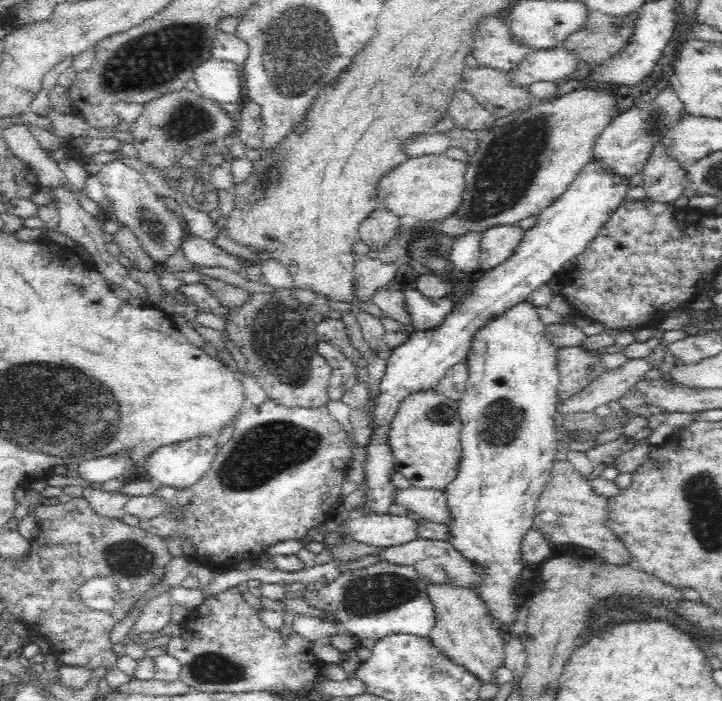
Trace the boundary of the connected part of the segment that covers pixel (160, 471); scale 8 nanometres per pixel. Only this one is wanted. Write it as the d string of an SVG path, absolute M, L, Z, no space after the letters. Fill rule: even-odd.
M198 437L180 445L168 445L155 450L146 460L142 476L159 482L161 486L183 489L196 484L209 471L218 452L217 437Z

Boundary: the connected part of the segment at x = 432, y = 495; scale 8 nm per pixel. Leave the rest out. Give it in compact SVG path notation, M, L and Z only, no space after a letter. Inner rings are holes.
M408 486L408 488L395 489L390 499L394 505L398 504L404 506L406 510L416 512L421 520L444 525L450 522L446 495L443 491Z

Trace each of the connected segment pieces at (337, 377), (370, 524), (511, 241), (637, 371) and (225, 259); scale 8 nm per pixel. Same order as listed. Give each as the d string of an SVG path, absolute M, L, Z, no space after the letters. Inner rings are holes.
M329 341L318 344L320 346L320 354L327 359L332 367L330 382L328 382L327 401L341 400L343 394L356 383L356 364L341 351L341 348L332 345Z
M376 514L353 515L339 527L339 532L350 536L352 540L366 544L389 548L401 546L417 538L416 520L406 515Z
M520 225L495 226L485 230L478 242L478 272L488 271L504 262L514 252L524 232Z
M644 358L628 359L620 367L606 368L583 391L558 405L557 410L563 418L569 413L594 413L597 407L624 396L625 391L652 369L652 364Z
M190 236L183 240L180 247L188 262L192 262L192 264L204 267L222 266L232 272L241 272L243 275L245 275L246 268L250 268L250 260L240 259L212 241L200 237Z

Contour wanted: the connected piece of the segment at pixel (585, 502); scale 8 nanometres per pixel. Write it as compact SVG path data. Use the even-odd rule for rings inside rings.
M557 455L554 458L550 478L535 506L535 515L531 529L536 530L551 547L559 544L573 544L580 548L588 548L599 554L604 562L610 565L629 565L630 554L622 542L611 534L602 524L606 514L607 497L598 495L592 488L591 481L578 473L567 458Z

